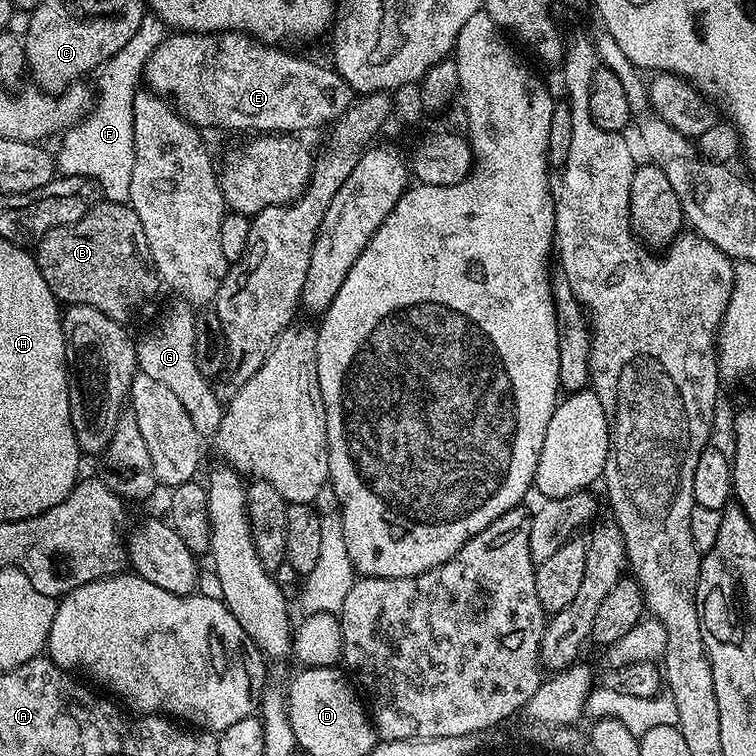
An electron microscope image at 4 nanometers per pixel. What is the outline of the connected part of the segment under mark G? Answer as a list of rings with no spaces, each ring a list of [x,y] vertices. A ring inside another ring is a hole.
[[[182,298],[165,310],[156,326],[149,332],[148,338],[137,343],[137,360],[141,375],[162,382],[168,390],[178,397],[178,402],[186,409],[190,422],[201,439],[215,437],[221,426],[223,403],[219,402],[213,388],[200,370],[196,355],[198,337],[196,337],[196,320],[193,307]]]

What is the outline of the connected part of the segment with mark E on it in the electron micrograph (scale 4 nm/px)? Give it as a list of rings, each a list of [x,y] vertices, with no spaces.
[[[181,32],[169,35],[150,54],[144,63],[142,73],[143,83],[158,96],[167,98],[174,105],[180,115],[185,116],[191,124],[195,124],[201,130],[207,128],[253,128],[251,131],[256,134],[304,134],[307,128],[316,128],[319,124],[327,125],[329,121],[340,115],[354,99],[354,90],[347,84],[335,67],[327,66],[323,68],[320,64],[315,64],[312,60],[307,60],[304,56],[291,56],[288,52],[283,52],[280,48],[268,48],[267,43],[253,38],[247,32]]]

